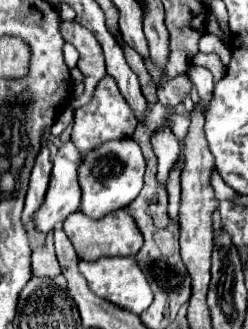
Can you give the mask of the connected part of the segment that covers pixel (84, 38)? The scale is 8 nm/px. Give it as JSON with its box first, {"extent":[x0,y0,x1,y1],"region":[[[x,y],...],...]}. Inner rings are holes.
{"extent":[60,20,106,106],"region":[[[76,20],[60,22],[60,34],[62,38],[72,44],[80,58],[78,58],[78,68],[84,74],[84,94],[74,98],[74,106],[84,106],[88,98],[92,98],[96,84],[106,76],[104,68],[104,54],[98,44],[98,40],[88,32],[84,26],[80,26]]]}

